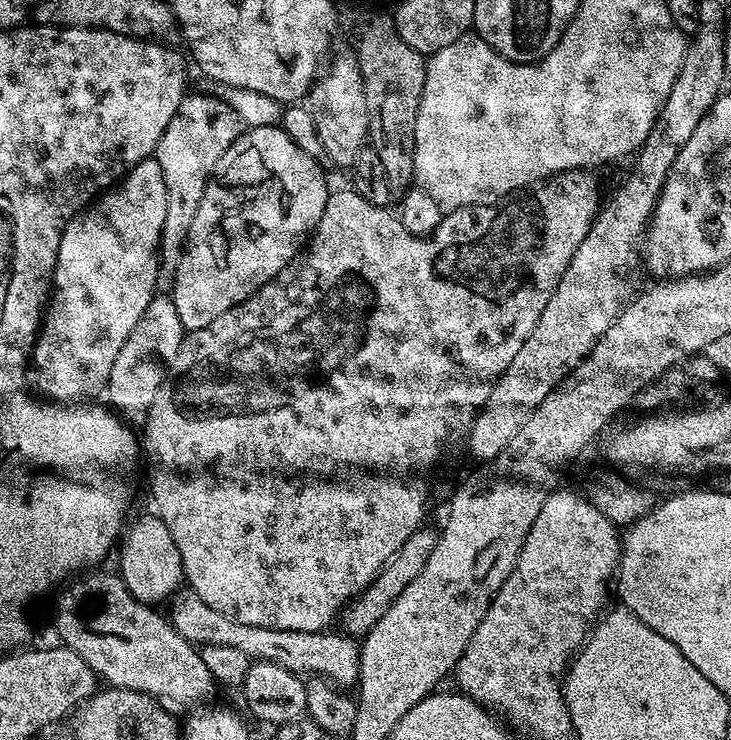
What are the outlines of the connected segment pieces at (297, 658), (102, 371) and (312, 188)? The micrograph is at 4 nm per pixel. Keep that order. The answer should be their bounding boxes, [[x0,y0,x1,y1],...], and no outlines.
[[170,586,360,690],[26,158,166,402],[170,124,330,332]]

